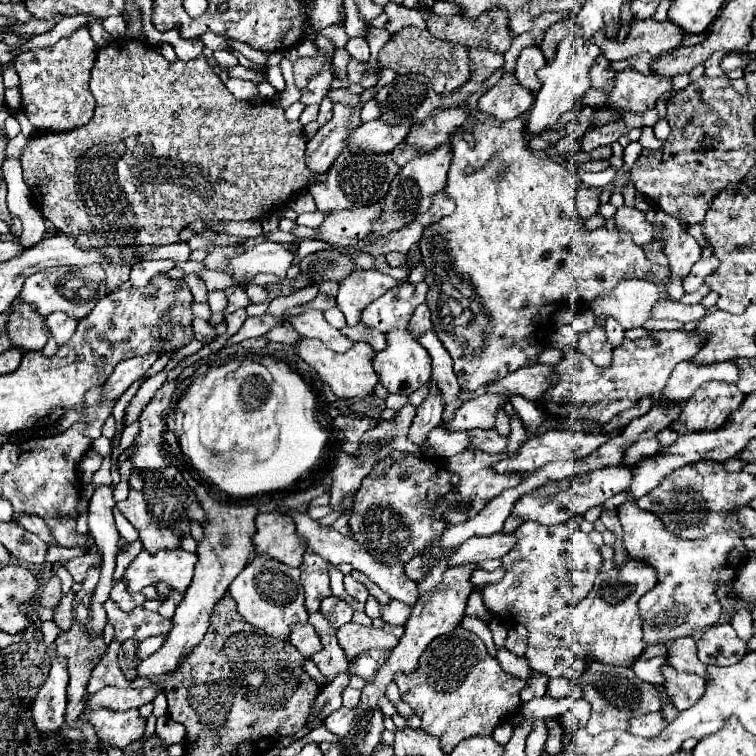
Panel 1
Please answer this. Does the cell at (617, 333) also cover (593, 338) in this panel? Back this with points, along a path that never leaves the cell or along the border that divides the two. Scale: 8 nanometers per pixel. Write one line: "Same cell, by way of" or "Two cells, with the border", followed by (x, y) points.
Two cells, with the border (603, 327), (607, 337), (607, 342), (613, 348)

